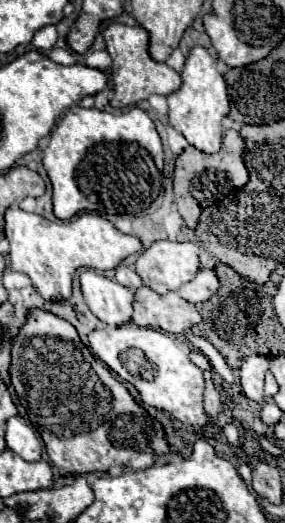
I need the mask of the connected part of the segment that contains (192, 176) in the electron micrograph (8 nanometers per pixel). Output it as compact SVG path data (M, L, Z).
M228 129L222 135L222 149L214 155L206 155L198 151L196 147L188 145L176 159L176 171L174 171L174 203L178 207L180 217L184 223L194 229L198 223L198 215L204 207L224 199L230 191L240 189L248 181L248 169L242 161L244 153L244 139L236 129Z

